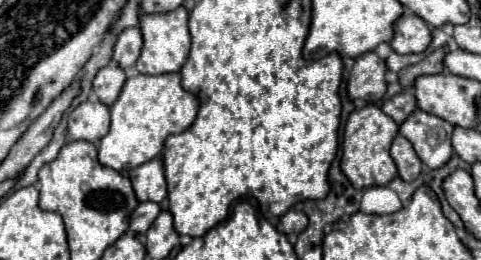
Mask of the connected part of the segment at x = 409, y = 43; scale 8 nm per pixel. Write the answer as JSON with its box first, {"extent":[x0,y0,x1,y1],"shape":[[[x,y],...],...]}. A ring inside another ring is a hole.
{"extent":[390,16,432,54],"shape":[[[402,16],[396,22],[396,30],[390,46],[398,54],[420,54],[430,46],[430,42],[432,42],[432,30],[422,18]]]}

